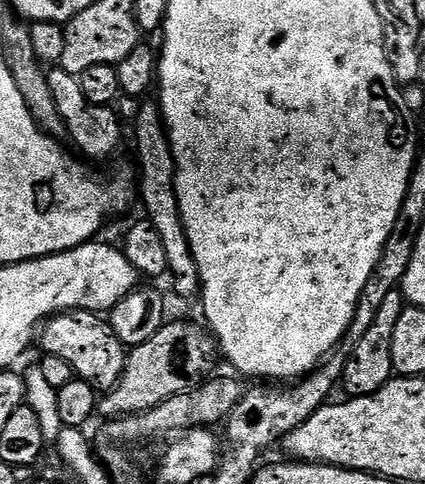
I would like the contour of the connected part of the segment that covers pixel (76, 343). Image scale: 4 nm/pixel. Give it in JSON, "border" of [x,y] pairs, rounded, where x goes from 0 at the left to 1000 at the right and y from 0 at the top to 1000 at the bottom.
{"border":[[[155,643],[146,651],[125,651],[92,686],[89,717],[104,733],[146,738],[169,769],[200,783],[231,812],[252,812],[278,795],[304,731],[252,657],[224,643]]]}

